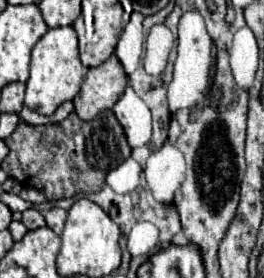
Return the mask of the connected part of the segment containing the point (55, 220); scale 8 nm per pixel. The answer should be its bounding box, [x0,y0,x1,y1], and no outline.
[46,207,66,233]

